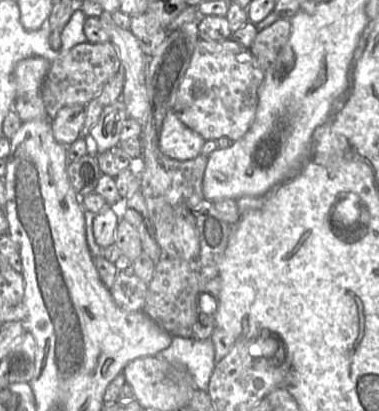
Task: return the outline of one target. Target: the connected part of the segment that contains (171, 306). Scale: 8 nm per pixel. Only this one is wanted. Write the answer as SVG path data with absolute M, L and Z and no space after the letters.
M203 199L197 206L194 208L194 215L196 219L196 227L198 231L198 238L199 238L199 254L197 258L193 260L184 260L184 259L179 259L179 258L172 258L168 256L163 256L156 264L155 264L155 270L154 274L152 277L152 280L148 284L148 289L147 289L147 295L146 295L146 300L145 300L145 305L143 311L155 322L157 323L161 328L163 328L165 331L170 333L172 336L181 336L184 338L191 338L193 334L193 326L196 323L202 323L204 325L204 329L210 329L210 331L214 330L214 314L207 315L207 314L202 314L198 312L198 297L201 293L207 293L211 295L214 299L214 302L216 304L216 309L218 305L218 297L220 293L220 288L221 288L221 282L220 282L220 275L219 275L219 270L220 270L220 265L223 260L223 256L226 250L226 247L228 245L228 240L229 240L229 234L231 231L231 225L226 222L223 217L220 215L220 213L215 209L214 204L208 200Z

